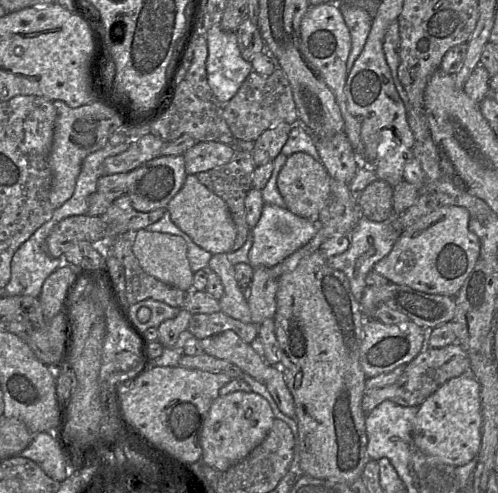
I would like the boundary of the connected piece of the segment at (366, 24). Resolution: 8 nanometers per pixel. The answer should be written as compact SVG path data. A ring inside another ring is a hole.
M346 1L346 2L325 2L325 3L337 3L339 4L339 8L343 14L345 23L350 31L351 38L352 38L352 49L347 61L347 70L348 74L353 68L356 60L362 53L364 46L367 42L371 27L372 27L372 22L373 22L373 17L367 13L366 11L360 9L359 7L355 6L353 4L353 1Z

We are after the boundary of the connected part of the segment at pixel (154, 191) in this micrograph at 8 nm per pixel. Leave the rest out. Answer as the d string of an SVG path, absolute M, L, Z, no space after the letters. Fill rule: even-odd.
M183 155L159 156L128 173L132 206L140 212L165 208L186 180Z

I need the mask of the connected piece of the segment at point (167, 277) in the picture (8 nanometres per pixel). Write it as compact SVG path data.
M142 229L133 235L133 252L150 276L186 292L193 290L194 273L182 237Z

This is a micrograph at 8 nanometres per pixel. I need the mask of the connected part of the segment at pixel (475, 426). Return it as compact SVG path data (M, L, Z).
M468 372L445 382L418 407L411 436L422 453L459 467L477 457L481 446L482 425L480 384Z

